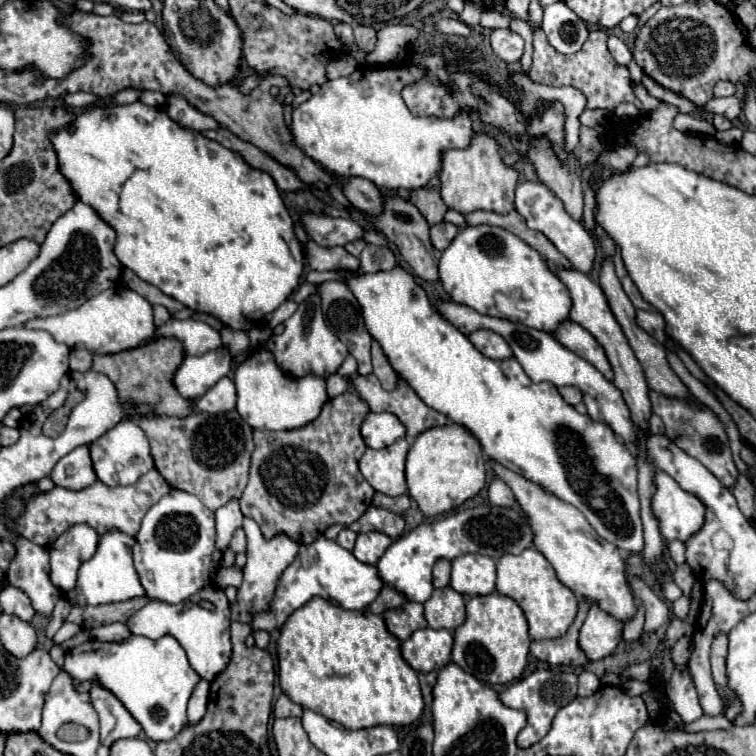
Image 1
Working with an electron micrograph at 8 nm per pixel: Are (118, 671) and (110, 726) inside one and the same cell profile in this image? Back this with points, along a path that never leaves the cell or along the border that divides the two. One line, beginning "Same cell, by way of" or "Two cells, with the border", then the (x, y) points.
Two cells, with the border (90, 693), (91, 688), (96, 685), (107, 689), (121, 701), (121, 704), (131, 713), (131, 716), (139, 722), (142, 730)

